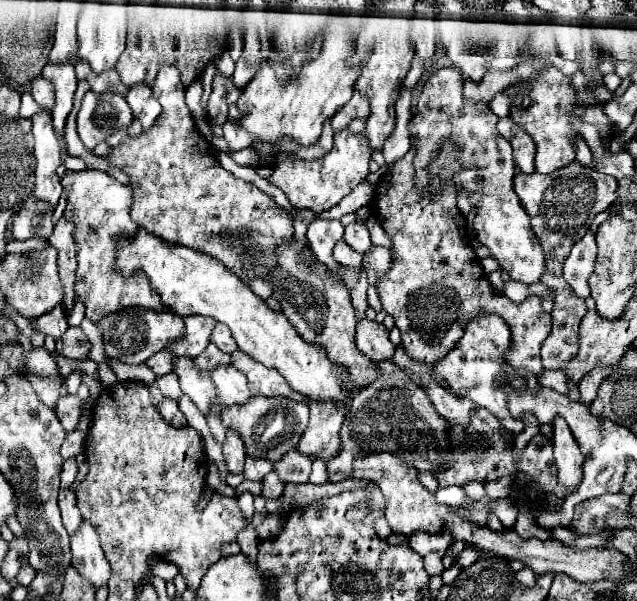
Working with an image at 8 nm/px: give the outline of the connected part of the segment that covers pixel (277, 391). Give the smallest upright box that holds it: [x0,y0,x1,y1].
[231,350,309,402]

